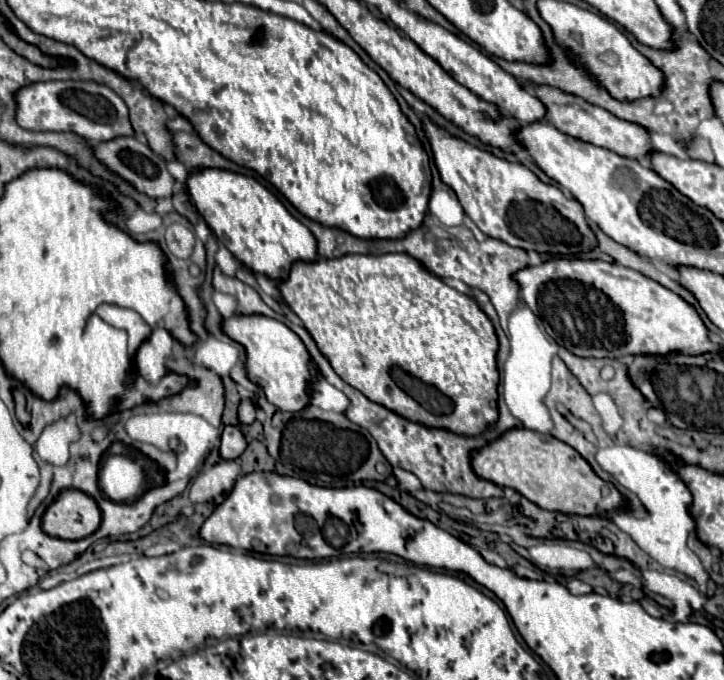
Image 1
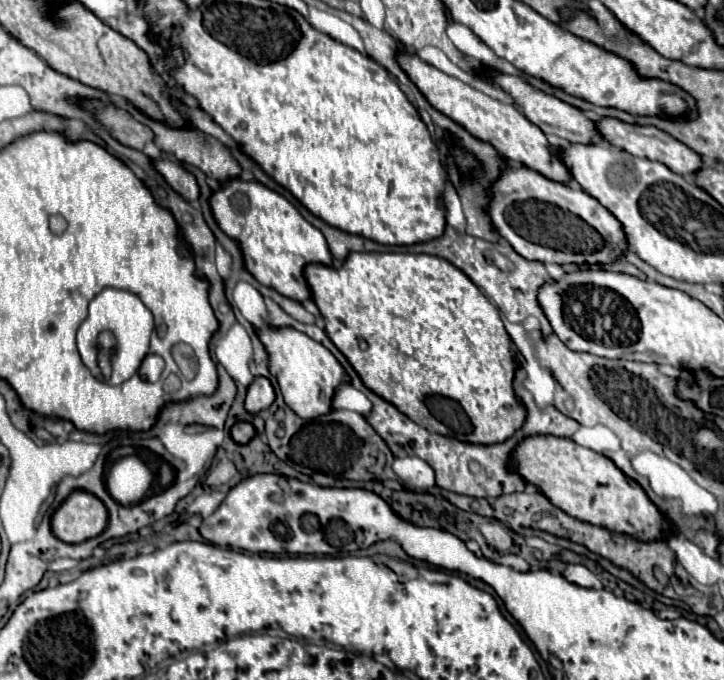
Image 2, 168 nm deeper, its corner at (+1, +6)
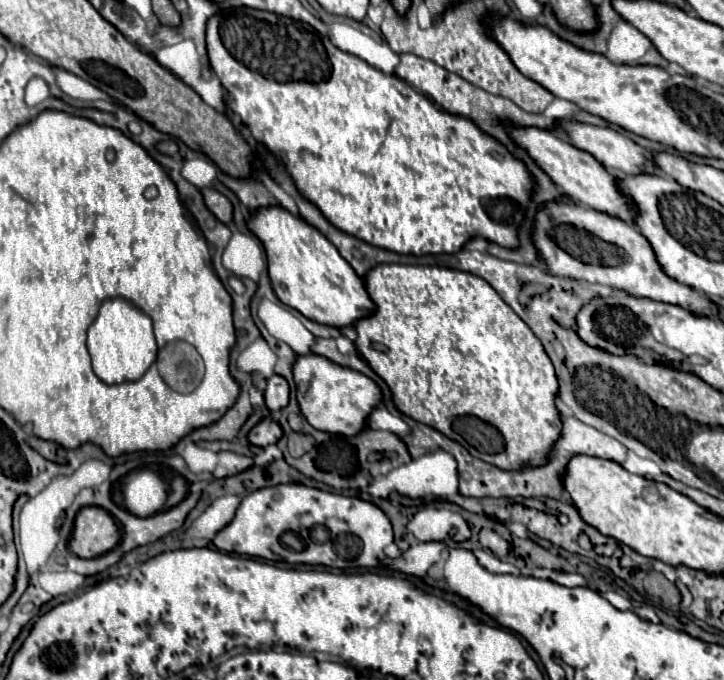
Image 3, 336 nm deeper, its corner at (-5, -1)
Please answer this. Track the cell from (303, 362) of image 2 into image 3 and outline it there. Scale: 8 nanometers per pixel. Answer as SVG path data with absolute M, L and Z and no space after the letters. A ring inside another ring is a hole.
M314 353L296 355L292 365L292 375L298 387L296 399L300 405L300 413L314 429L320 431L328 431L336 435L356 435L360 427L366 427L368 413L382 399L382 393L372 379L368 379L366 375L354 369L332 363L322 355L314 355Z

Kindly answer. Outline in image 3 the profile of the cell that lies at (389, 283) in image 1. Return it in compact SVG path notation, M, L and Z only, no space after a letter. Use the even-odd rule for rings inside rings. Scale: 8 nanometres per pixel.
M390 263L370 269L364 283L376 311L354 323L358 335L354 345L370 369L390 387L394 407L400 413L430 425L460 443L470 455L500 469L520 467L528 459L544 459L544 451L560 435L560 415L554 405L558 387L554 367L530 327L484 279L448 267ZM372 341L384 345L386 351L370 349ZM460 417L466 417L466 421L456 423Z

